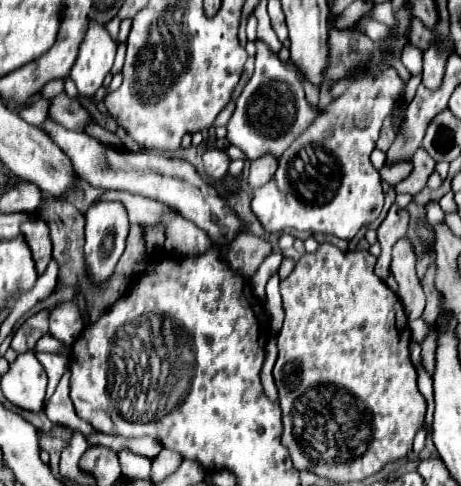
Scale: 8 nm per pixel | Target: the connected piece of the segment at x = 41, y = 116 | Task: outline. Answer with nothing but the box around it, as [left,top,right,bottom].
[21,97,50,126]

